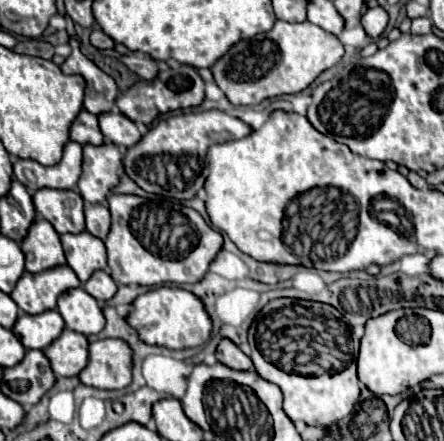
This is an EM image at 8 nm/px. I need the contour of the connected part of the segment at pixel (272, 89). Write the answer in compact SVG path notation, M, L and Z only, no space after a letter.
M276 20L274 28L266 34L236 42L218 62L210 66L216 84L234 106L258 104L264 98L280 94L296 94L308 88L320 72L340 62L344 48L340 40L312 22L282 22Z

